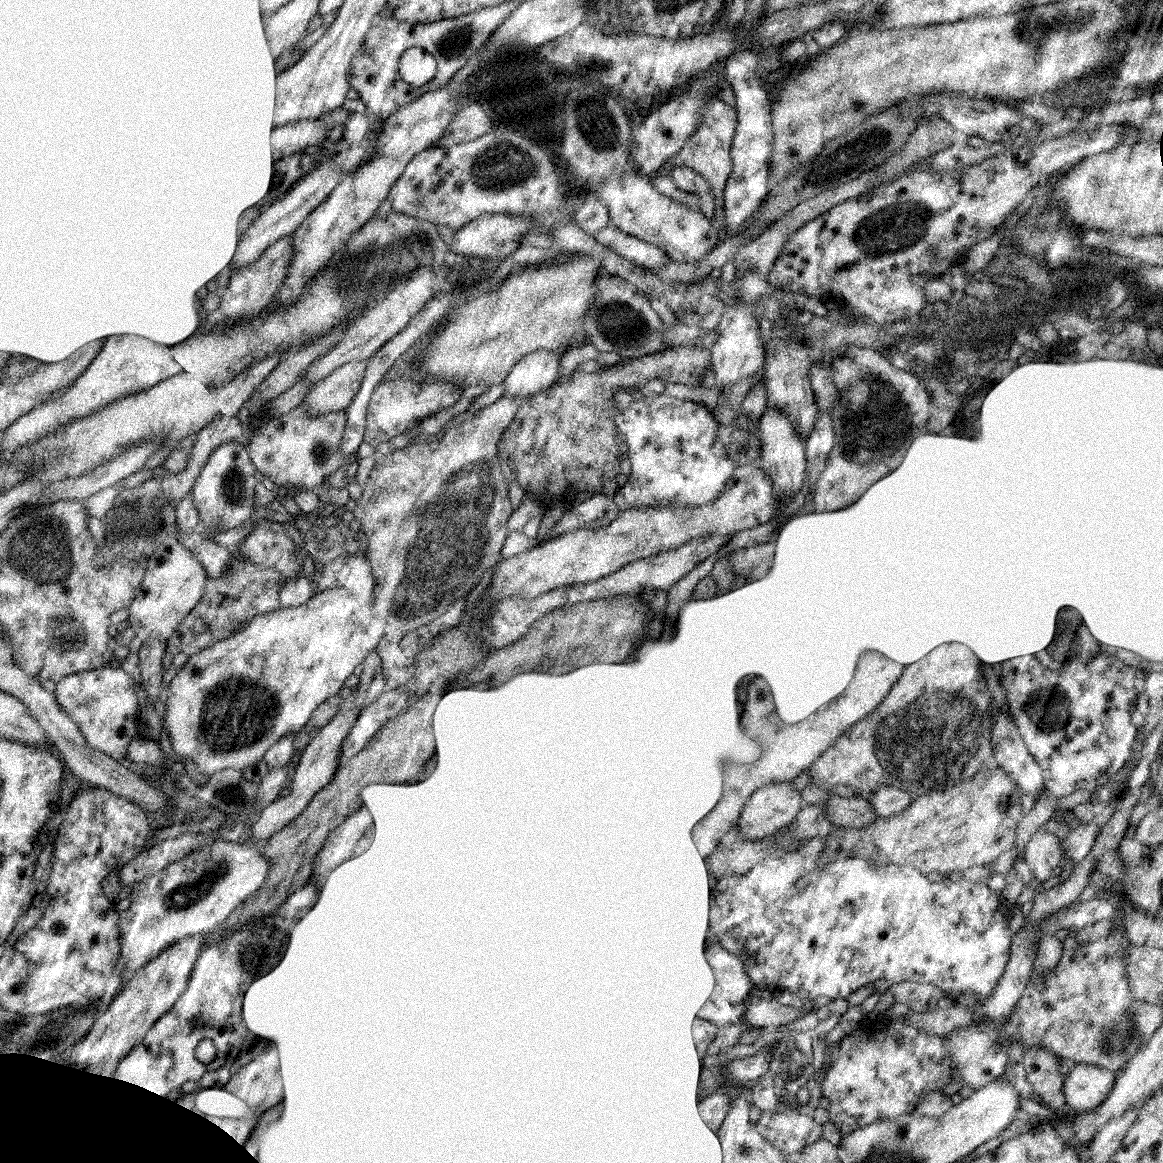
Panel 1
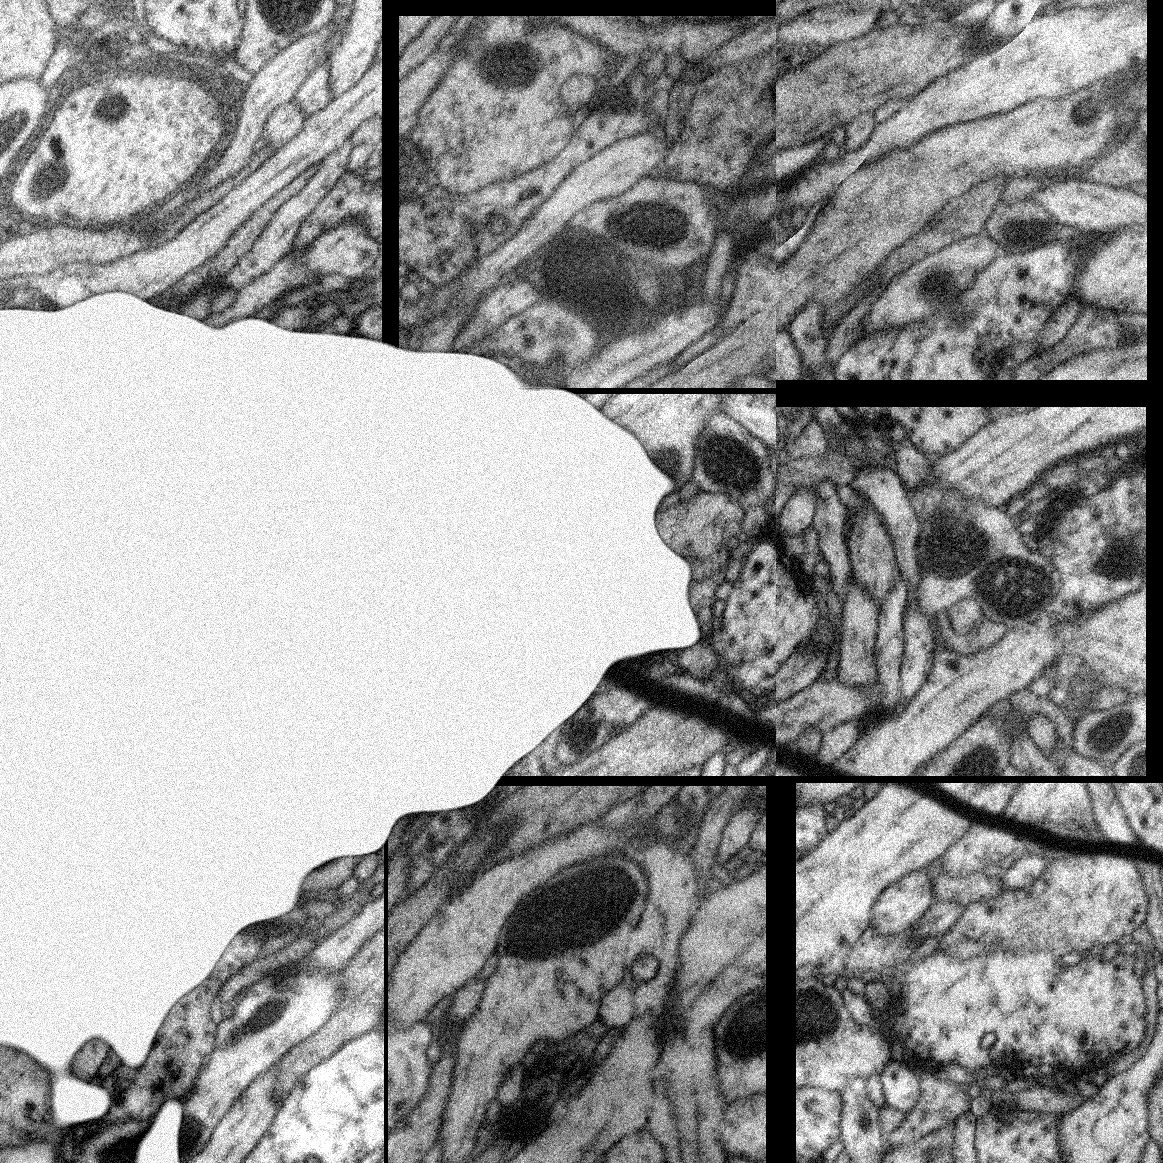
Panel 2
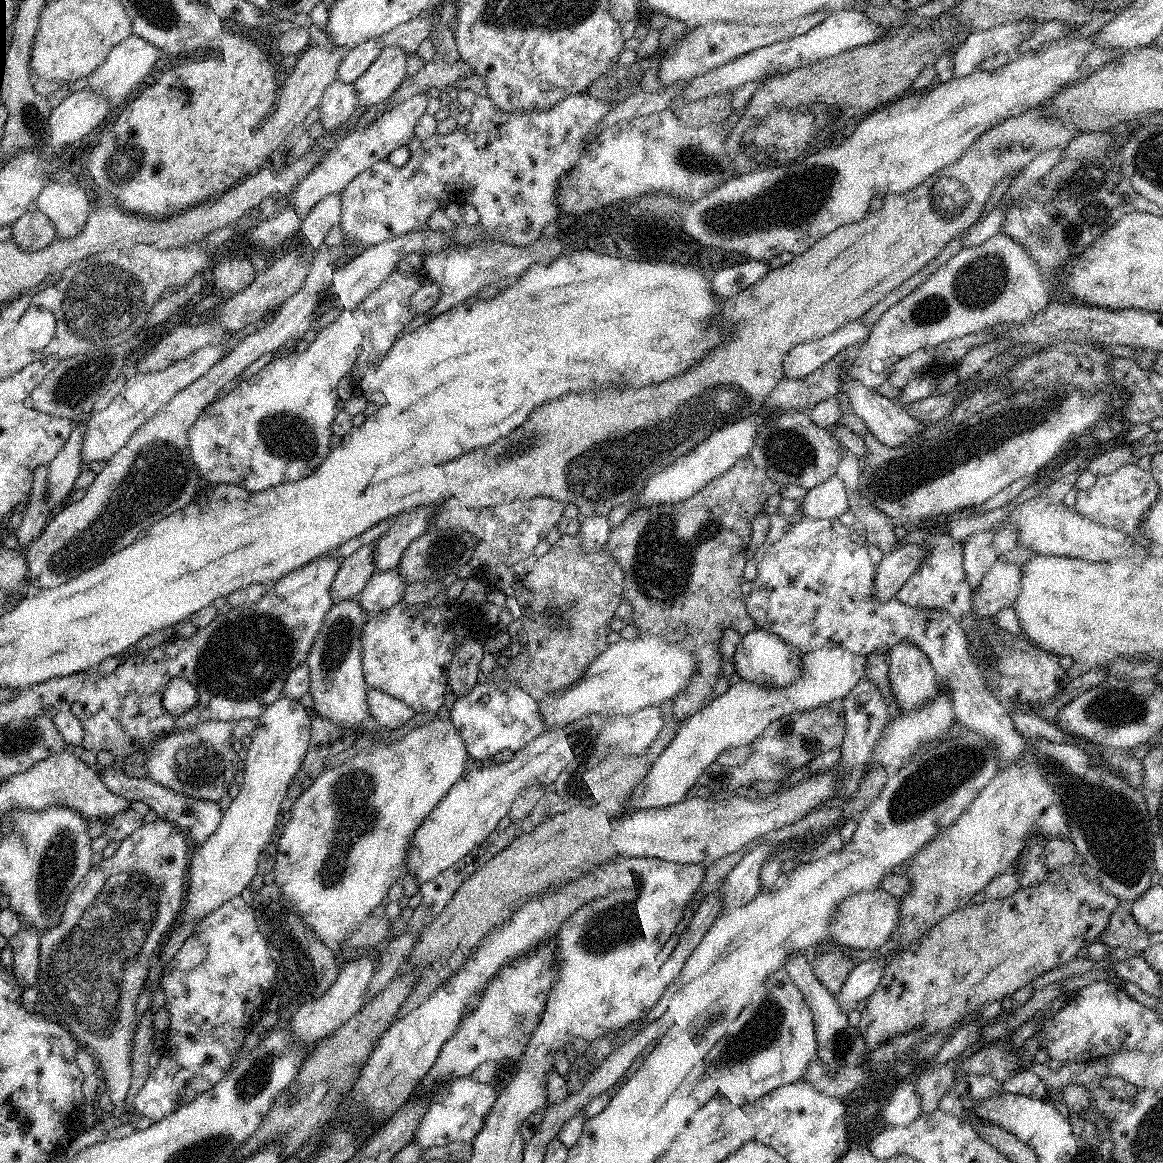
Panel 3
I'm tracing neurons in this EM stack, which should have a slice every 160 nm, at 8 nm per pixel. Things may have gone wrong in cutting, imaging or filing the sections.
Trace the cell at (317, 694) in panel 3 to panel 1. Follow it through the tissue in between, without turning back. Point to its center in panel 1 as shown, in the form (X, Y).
(224, 493)

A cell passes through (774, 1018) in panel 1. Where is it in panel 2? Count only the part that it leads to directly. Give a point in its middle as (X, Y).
(902, 1092)

